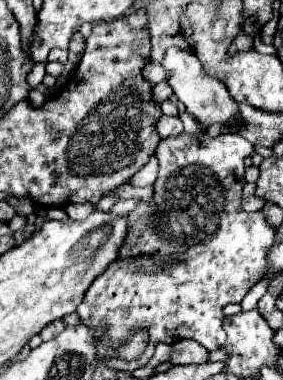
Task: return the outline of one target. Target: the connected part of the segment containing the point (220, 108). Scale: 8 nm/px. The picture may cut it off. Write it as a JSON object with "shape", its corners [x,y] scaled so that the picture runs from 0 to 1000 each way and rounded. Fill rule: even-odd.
{"shape":[[[594,129],[594,134],[587,134],[587,150],[580,150],[580,161],[572,161],[572,171],[608,187],[608,203],[594,208],[594,218],[608,224],[615,245],[622,245],[629,261],[657,276],[657,292],[664,292],[700,324],[714,324],[721,339],[735,339],[749,324],[806,324],[806,313],[834,313],[834,282],[841,282],[841,271],[806,250],[792,218],[777,218],[777,213],[756,208],[756,203],[721,197],[714,166],[693,155],[693,145],[678,145],[671,134]]]}

